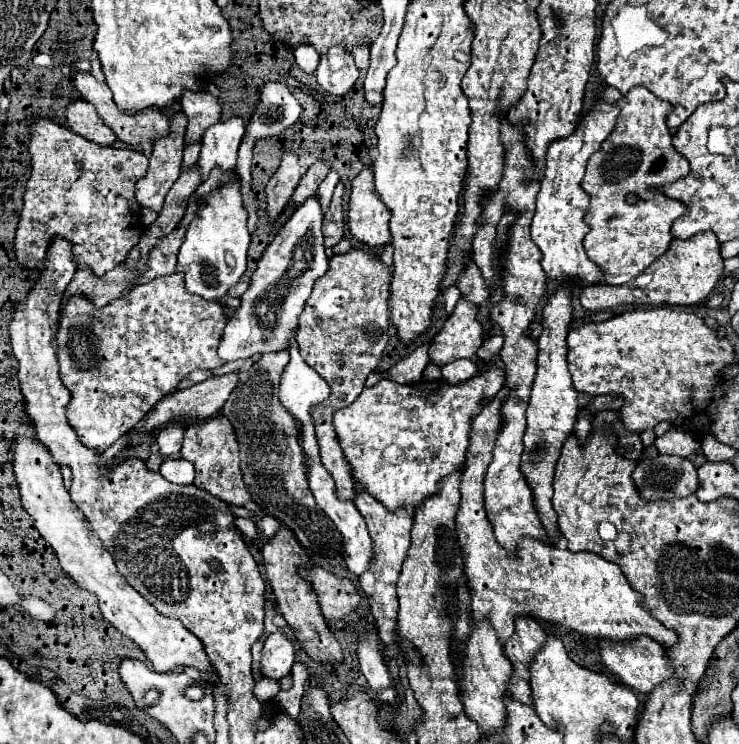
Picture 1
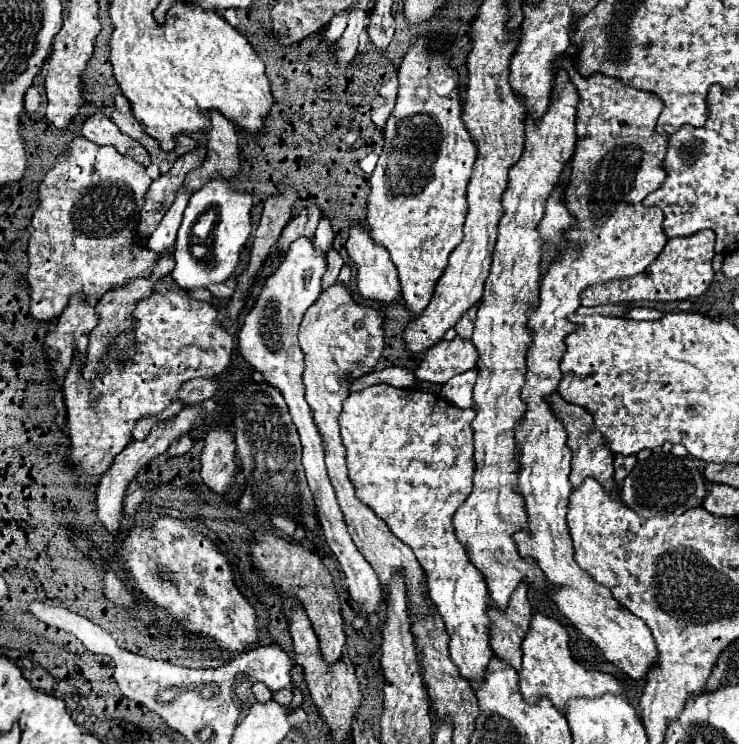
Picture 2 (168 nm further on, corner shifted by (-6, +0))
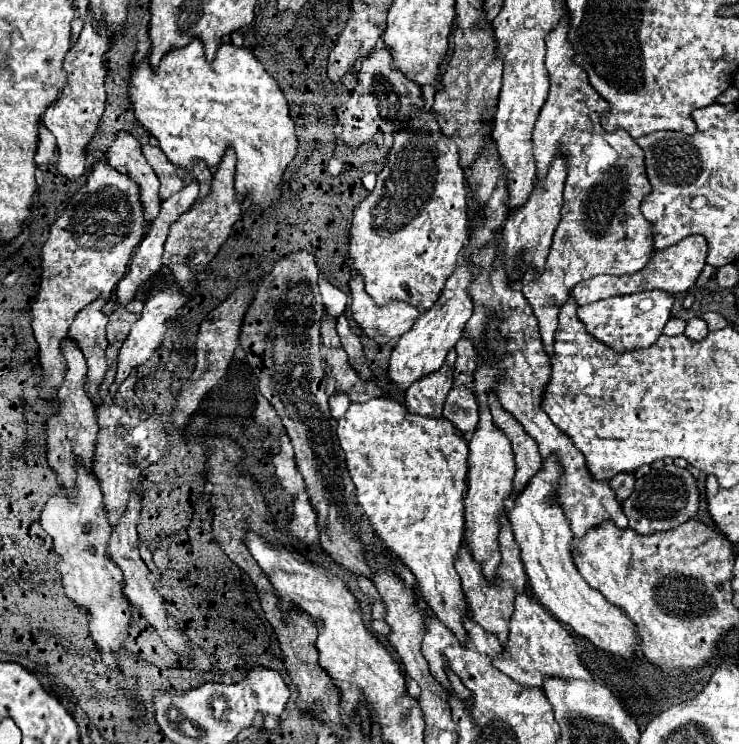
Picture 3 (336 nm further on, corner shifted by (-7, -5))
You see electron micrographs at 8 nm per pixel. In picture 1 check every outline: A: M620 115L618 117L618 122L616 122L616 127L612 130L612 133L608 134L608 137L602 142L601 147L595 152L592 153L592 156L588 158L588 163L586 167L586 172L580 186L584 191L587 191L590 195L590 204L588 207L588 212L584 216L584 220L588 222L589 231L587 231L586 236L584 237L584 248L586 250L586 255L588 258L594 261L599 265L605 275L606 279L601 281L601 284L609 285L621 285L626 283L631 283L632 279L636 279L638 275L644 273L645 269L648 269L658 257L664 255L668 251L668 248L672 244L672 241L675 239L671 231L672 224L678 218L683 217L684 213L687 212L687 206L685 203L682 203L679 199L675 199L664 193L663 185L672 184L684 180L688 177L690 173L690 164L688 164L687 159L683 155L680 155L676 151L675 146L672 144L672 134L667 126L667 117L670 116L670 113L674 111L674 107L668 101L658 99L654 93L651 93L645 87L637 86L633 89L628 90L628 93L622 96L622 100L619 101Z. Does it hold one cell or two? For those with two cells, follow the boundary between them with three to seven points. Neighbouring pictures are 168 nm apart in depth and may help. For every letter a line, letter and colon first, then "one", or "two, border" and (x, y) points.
A: one

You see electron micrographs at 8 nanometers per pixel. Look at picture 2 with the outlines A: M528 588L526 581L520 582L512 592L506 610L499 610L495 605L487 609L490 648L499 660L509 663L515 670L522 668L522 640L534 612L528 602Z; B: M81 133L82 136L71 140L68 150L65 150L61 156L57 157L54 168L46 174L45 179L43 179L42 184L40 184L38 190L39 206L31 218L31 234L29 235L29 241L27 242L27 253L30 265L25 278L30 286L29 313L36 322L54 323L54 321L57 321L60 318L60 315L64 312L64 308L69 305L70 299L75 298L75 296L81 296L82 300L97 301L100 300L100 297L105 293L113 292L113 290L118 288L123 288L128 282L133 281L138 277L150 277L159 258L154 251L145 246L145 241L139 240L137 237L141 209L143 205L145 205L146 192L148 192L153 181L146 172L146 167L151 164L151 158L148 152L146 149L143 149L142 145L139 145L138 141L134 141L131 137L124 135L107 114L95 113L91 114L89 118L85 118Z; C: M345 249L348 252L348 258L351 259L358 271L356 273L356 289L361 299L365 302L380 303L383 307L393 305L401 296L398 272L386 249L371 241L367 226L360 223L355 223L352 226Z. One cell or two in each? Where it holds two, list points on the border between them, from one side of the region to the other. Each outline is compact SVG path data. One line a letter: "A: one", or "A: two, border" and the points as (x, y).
A: one
B: two, border (82, 136), (97, 144), (111, 145), (123, 155), (133, 158), (145, 167)
C: one

